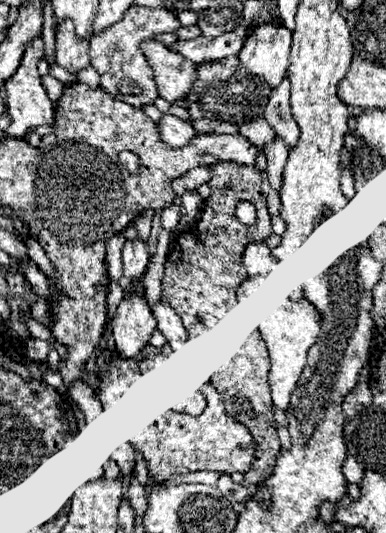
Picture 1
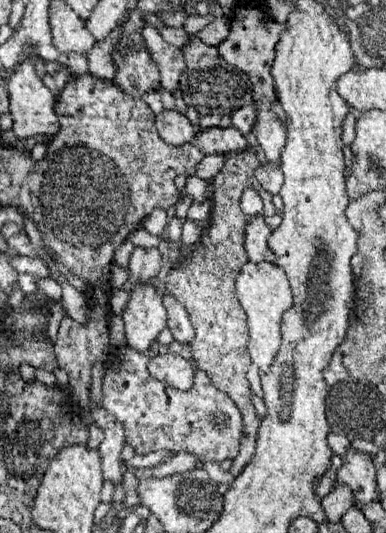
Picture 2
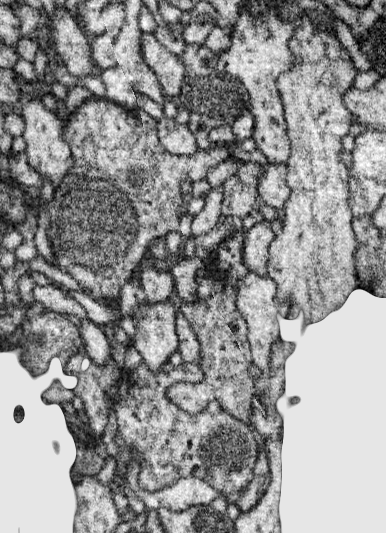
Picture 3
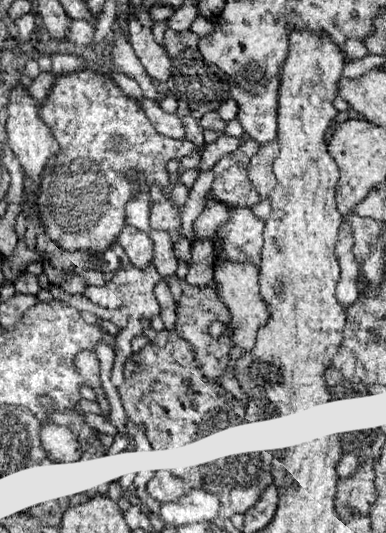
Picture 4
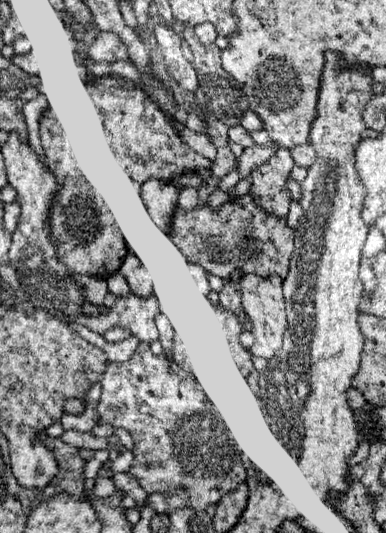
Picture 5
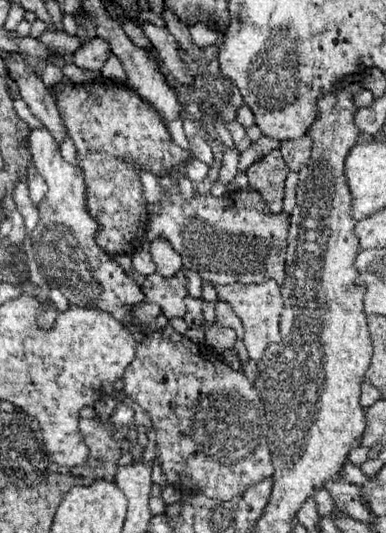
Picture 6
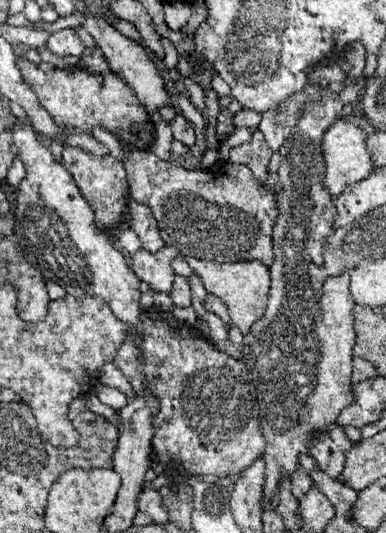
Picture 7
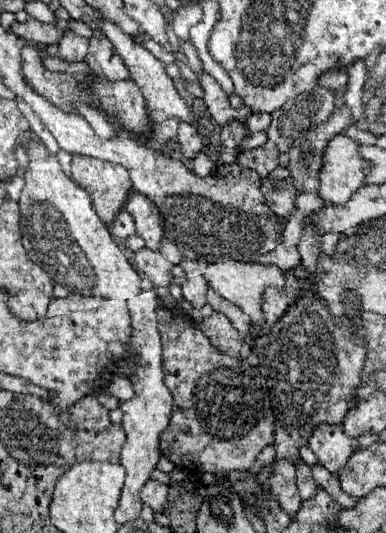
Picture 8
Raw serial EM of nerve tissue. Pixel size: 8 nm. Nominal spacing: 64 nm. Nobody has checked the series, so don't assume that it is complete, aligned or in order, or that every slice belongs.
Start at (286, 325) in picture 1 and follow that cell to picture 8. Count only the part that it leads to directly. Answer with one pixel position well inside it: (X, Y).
(243, 283)

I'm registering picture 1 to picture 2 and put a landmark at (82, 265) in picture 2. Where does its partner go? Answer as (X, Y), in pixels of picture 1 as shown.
(77, 262)

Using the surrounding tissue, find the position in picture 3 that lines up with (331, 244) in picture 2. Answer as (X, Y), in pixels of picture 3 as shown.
(336, 254)

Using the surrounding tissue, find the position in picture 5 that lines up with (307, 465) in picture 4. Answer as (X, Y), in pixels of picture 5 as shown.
(321, 453)

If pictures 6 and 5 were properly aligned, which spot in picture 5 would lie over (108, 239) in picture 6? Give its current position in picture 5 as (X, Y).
(83, 256)

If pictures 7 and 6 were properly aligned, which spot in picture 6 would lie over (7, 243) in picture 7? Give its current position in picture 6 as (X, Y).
(21, 258)

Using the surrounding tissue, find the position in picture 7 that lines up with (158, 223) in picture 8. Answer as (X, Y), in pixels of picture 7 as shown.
(154, 222)

